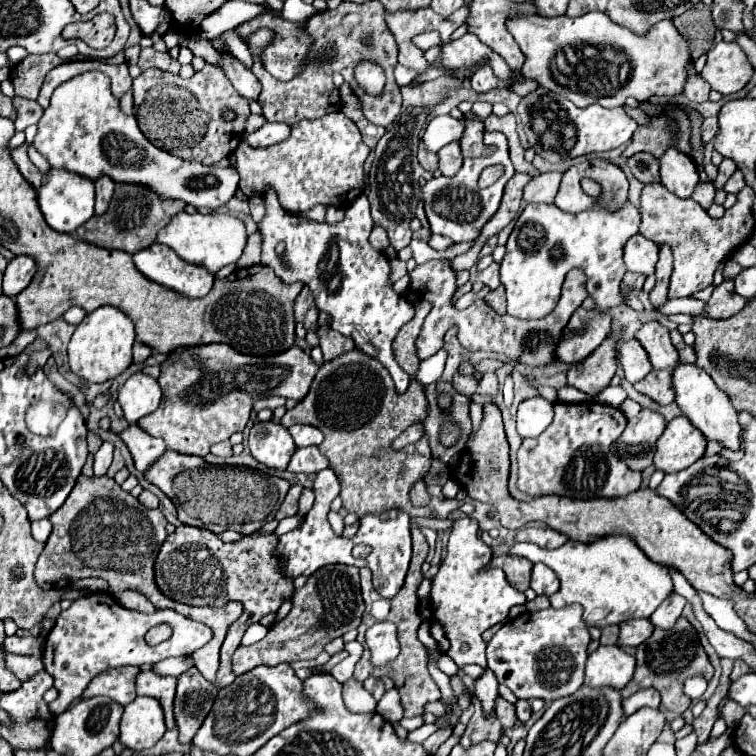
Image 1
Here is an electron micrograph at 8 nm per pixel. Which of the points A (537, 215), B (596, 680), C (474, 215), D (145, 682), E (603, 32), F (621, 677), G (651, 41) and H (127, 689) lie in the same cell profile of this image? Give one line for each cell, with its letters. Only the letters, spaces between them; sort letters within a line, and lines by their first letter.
A
B F
C
D
E G
H

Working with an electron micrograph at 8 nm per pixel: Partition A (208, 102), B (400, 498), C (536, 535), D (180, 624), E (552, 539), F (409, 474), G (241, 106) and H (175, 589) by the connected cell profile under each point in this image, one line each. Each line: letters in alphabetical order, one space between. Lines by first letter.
A G
B F
C E
D
H

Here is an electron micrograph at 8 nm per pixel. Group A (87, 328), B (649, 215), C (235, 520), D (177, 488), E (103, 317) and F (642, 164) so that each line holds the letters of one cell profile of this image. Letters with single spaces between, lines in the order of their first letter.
A E
B
C D
F

